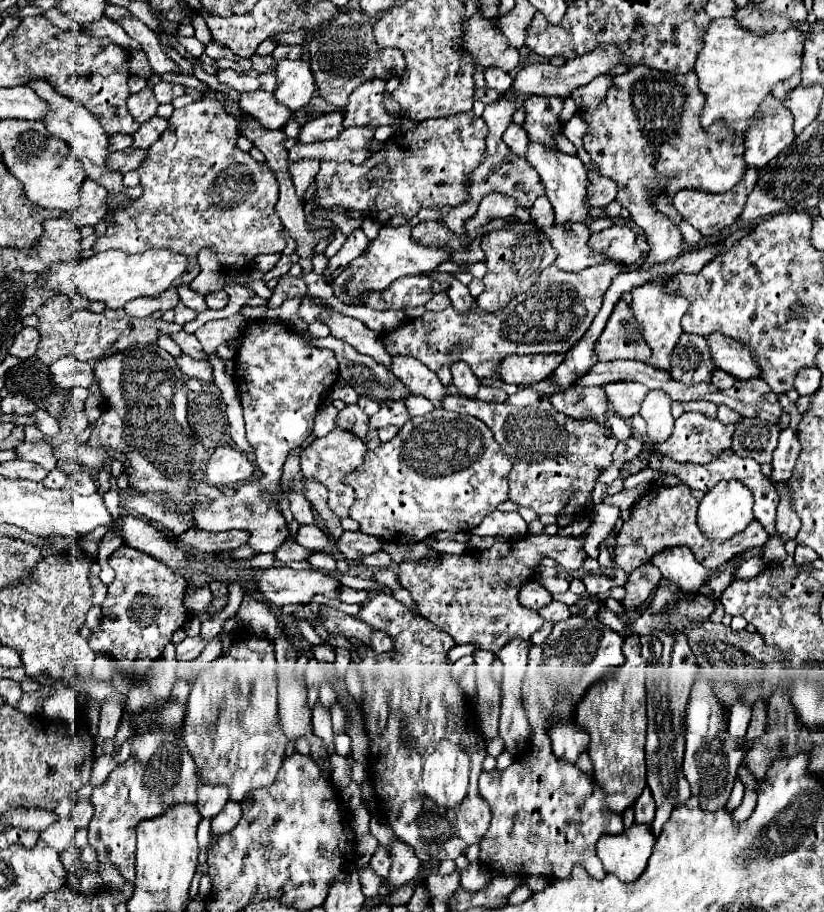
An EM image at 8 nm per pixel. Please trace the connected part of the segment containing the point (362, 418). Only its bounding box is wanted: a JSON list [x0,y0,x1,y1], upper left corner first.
[335,405,369,439]

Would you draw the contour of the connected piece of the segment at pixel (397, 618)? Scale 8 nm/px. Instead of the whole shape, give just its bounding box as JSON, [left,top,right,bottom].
[351,593,491,861]

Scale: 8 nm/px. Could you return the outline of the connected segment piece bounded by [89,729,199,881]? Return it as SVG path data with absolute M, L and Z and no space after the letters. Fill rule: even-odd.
M151 729L143 735L137 735L131 741L131 757L111 771L107 781L97 787L91 795L91 801L95 805L95 815L89 823L89 845L95 849L99 861L113 863L125 879L135 879L135 823L163 815L169 807L177 803L195 803L197 801L197 771L191 755L187 755L187 749L183 743L179 743L179 733L173 729Z

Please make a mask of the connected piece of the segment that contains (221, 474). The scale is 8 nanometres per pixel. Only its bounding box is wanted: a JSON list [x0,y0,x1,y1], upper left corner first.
[207,447,253,487]

